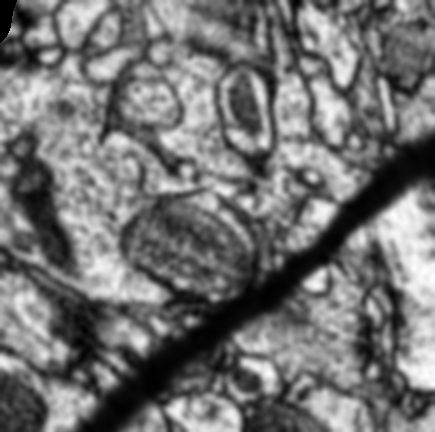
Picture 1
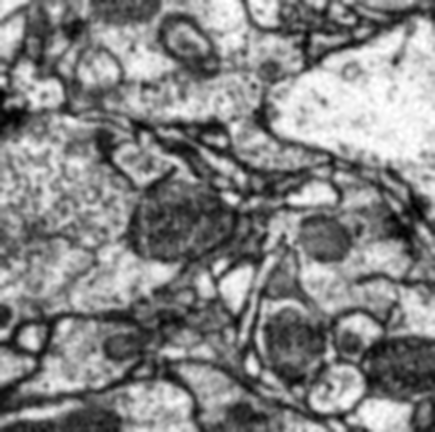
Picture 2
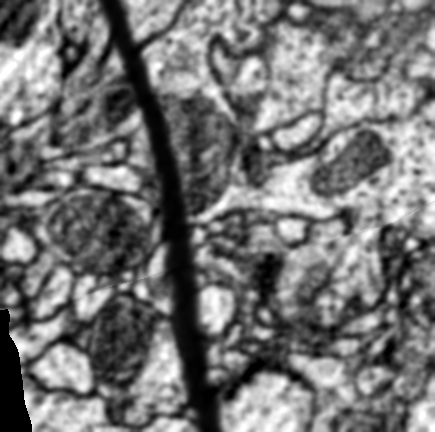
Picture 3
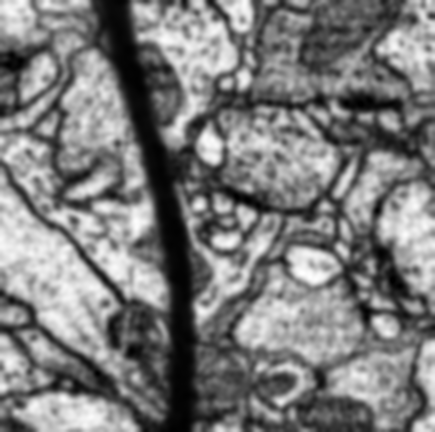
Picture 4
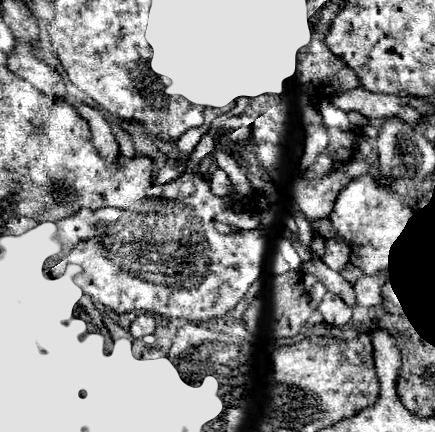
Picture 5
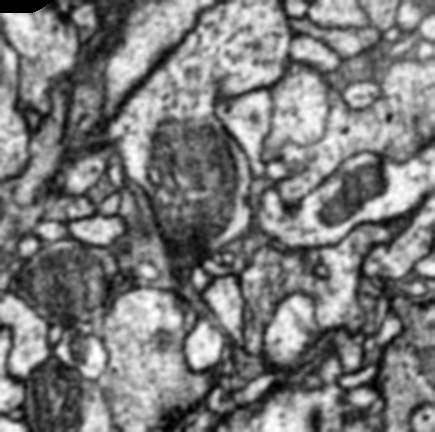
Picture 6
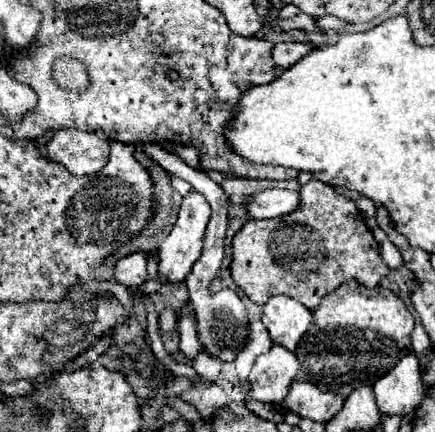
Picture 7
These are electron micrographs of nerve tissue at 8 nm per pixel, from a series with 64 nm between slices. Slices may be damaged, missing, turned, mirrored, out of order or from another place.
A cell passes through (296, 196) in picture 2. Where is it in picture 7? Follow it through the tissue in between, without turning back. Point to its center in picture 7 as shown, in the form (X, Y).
(276, 203)

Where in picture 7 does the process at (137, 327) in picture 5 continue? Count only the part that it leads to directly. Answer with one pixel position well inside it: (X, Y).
(131, 270)

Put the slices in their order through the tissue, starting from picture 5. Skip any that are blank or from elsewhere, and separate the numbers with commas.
5, 4, 3, 6, 1, 2, 7

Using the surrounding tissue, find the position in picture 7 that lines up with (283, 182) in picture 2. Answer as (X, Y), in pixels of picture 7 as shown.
(257, 192)

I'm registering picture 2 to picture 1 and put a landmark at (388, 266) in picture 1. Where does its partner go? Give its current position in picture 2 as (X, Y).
(380, 148)

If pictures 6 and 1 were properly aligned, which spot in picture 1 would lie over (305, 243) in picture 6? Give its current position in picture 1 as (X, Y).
(267, 173)

